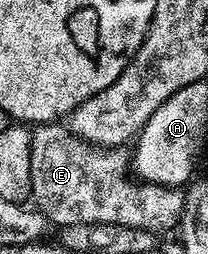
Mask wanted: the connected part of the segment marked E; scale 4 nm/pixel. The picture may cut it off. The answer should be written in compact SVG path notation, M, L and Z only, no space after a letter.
M63 122L38 125L31 134L31 200L34 207L52 225L87 225L89 222L109 222L145 229L156 234L174 231L183 216L185 194L177 188L140 182L129 176L129 152L126 147L100 148L76 138Z

